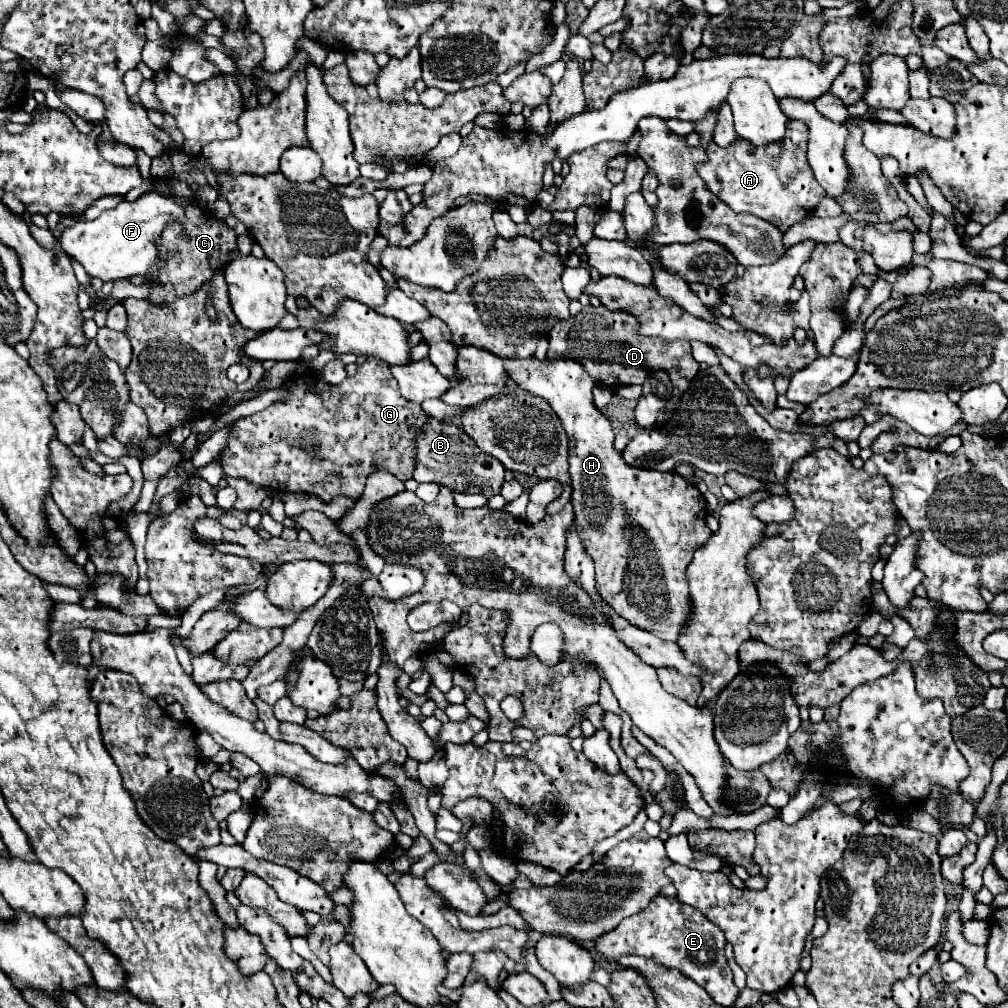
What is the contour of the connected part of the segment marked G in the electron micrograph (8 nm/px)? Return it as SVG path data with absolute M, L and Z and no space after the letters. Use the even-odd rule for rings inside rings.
M367 358L359 364L353 376L347 376L339 384L327 384L315 374L295 374L285 382L287 396L269 408L239 418L229 434L225 448L221 450L221 466L227 476L245 478L257 486L273 488L281 492L311 494L329 502L337 496L347 496L357 500L363 494L365 480L371 472L387 470L399 480L409 480L415 470L415 434L427 420L427 414L415 410L397 388L395 378L385 362L375 362Z

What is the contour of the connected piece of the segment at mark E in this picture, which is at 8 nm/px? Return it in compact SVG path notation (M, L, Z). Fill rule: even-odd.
M661 894L655 896L645 910L633 914L631 918L625 918L615 930L595 940L595 950L611 960L625 954L651 958L659 964L681 970L685 976L703 986L717 1004L733 1006L735 998L739 996L739 988L733 984L733 974L727 964L723 948L725 948L725 936L719 930L719 926L707 922L707 918L699 914L699 910L679 902L677 898Z

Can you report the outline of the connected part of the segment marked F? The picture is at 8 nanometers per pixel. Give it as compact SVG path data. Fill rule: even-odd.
M157 192L139 196L135 202L119 202L115 208L101 212L99 218L91 222L77 222L75 226L63 230L59 242L71 260L79 262L89 278L119 280L131 278L135 274L145 274L149 266L157 260L155 240L161 238L163 228L169 220L181 220L183 206L173 198L163 198Z

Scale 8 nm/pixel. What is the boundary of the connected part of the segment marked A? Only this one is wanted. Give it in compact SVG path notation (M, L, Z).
M789 120L781 148L767 148L767 164L765 146L751 146L751 142L743 142L741 138L727 148L711 142L705 152L707 162L697 170L707 188L735 212L759 216L775 224L783 233L791 224L811 214L825 196L823 188L811 174L811 166L807 166L807 126L803 122Z

